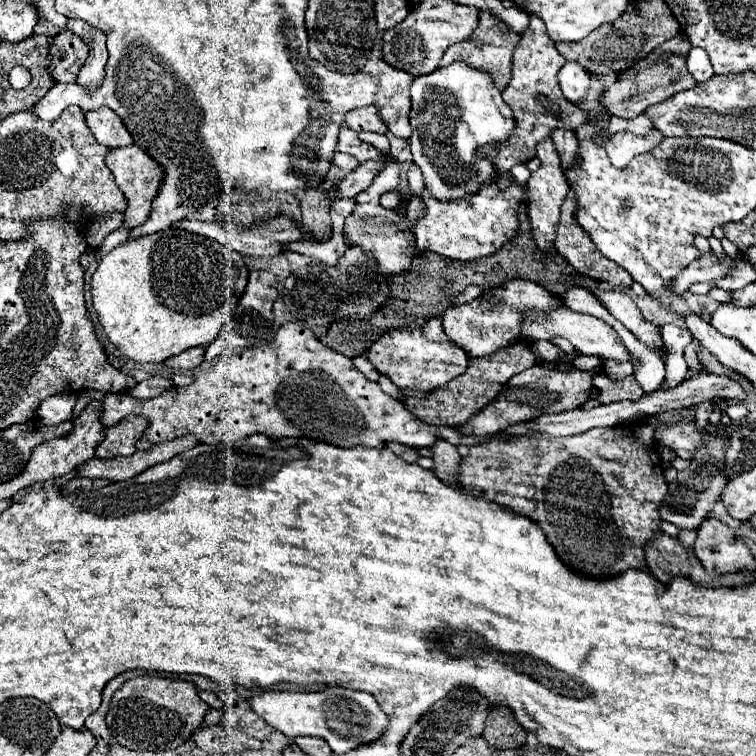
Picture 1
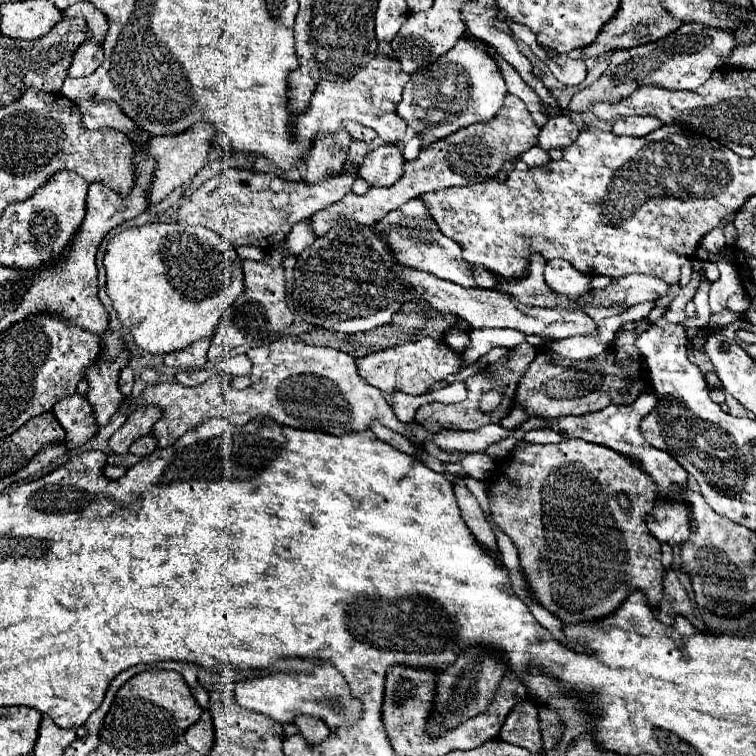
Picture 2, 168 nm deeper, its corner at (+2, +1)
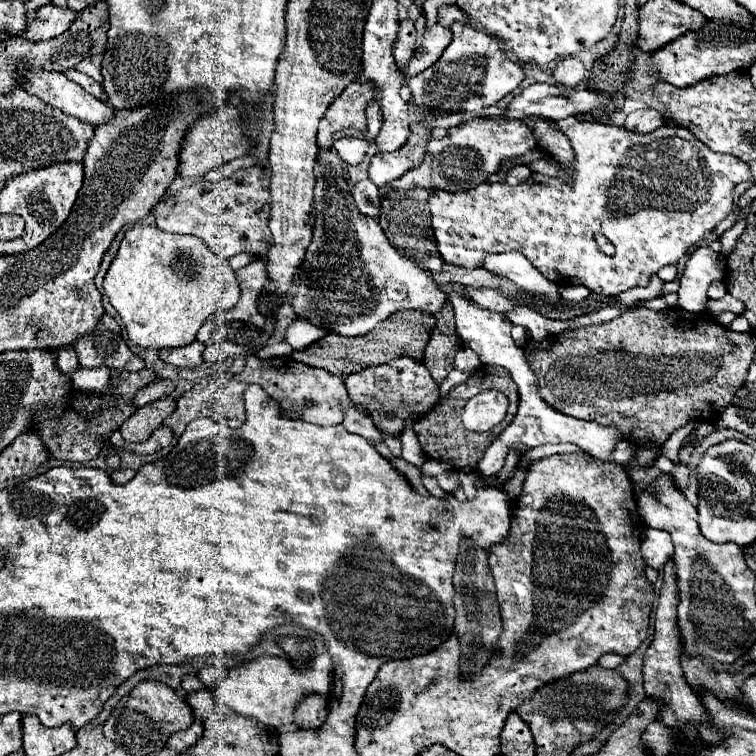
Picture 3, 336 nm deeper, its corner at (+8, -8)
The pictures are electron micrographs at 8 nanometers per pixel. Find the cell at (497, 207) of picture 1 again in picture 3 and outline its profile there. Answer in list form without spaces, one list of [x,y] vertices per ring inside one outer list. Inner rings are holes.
[[[574,117],[548,121],[562,131],[574,147],[574,169],[566,167],[572,185],[556,177],[532,173],[526,183],[516,187],[510,187],[508,183],[482,183],[476,189],[460,193],[434,191],[430,197],[432,229],[438,253],[446,263],[474,269],[480,267],[484,255],[518,251],[546,279],[560,287],[584,285],[592,293],[616,297],[632,287],[646,287],[652,273],[658,273],[668,263],[678,263],[690,245],[702,239],[730,213],[734,187],[744,179],[752,179],[744,161],[710,151],[688,129],[670,123],[652,133],[640,135],[624,127],[578,123]],[[599,230],[613,243],[614,257],[606,257],[598,251],[594,235]]]

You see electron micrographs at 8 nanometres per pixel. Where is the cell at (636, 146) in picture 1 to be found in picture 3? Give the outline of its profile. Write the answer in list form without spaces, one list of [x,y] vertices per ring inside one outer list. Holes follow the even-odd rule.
[[[638,109],[638,111],[628,115],[624,127],[632,129],[636,133],[652,133],[654,129],[662,127],[664,123],[666,121],[664,121],[662,113],[658,113],[656,109]]]

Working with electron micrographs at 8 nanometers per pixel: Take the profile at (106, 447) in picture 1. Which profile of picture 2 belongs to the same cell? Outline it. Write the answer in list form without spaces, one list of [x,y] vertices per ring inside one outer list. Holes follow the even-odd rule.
[[[142,406],[142,408],[134,410],[126,418],[124,426],[120,430],[116,430],[112,434],[112,438],[108,440],[110,450],[114,454],[126,454],[128,446],[134,440],[138,440],[138,438],[142,438],[142,436],[152,432],[152,426],[158,422],[158,418],[160,418],[160,410],[154,408],[154,406]]]

